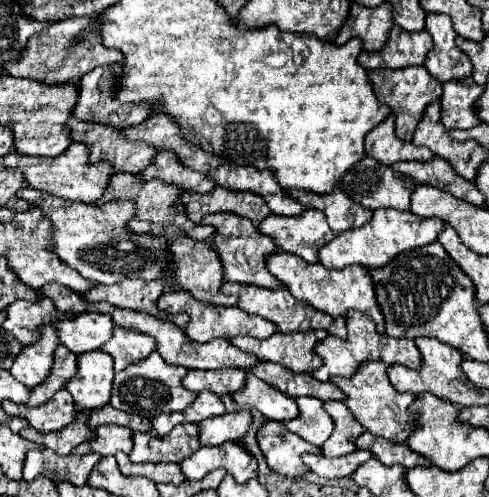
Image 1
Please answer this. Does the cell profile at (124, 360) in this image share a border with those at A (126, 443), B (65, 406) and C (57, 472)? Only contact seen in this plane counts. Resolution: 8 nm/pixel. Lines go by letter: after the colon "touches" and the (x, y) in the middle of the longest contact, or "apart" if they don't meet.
A: apart
B: apart
C: apart

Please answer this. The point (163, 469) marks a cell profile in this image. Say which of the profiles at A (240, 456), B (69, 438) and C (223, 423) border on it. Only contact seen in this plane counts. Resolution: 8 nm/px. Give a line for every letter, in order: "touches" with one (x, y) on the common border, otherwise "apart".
A: touches (182, 472)
B: apart
C: apart

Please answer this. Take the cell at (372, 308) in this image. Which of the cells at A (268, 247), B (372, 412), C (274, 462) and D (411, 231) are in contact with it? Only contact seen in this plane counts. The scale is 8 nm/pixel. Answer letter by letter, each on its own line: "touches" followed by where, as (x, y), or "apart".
A: touches (269, 269)
B: apart
C: apart
D: touches (344, 266)

